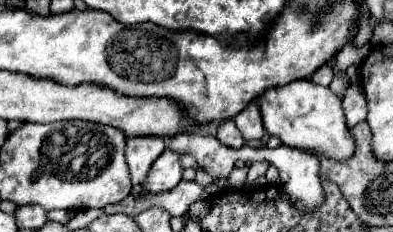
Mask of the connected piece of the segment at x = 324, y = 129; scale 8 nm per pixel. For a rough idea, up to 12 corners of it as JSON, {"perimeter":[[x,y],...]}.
{"perimeter":[[310,79],[266,89],[266,131],[336,161],[352,155],[340,97]]}

